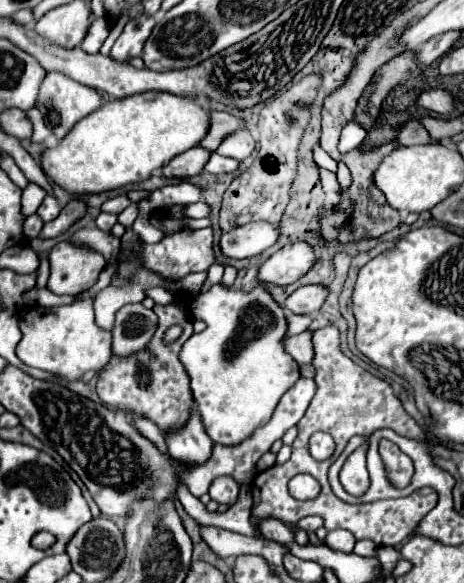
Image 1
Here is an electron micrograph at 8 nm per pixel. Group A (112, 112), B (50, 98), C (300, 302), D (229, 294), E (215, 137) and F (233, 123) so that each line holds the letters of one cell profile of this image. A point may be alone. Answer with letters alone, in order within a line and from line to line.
A
B
C
D
E F

